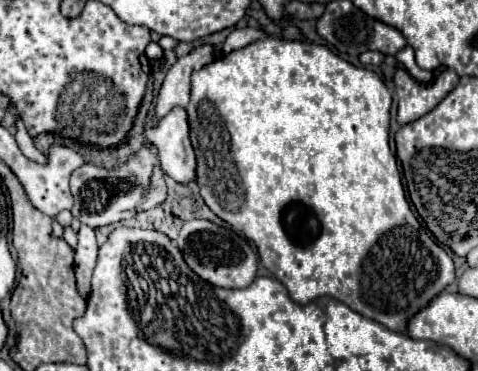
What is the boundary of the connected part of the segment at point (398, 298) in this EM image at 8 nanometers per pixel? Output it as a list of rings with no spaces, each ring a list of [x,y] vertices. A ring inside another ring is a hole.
[[[265,37],[229,55],[223,55],[191,77],[191,103],[187,107],[191,143],[197,155],[197,185],[207,207],[227,221],[231,227],[241,229],[247,239],[257,245],[261,263],[287,287],[293,301],[307,305],[317,297],[333,297],[349,305],[353,311],[385,325],[391,331],[405,331],[407,321],[423,309],[437,293],[441,293],[455,279],[455,265],[451,255],[429,237],[427,229],[415,219],[401,185],[397,157],[389,149],[389,109],[391,93],[379,75],[371,69],[355,67],[335,55],[327,45],[317,45],[303,39],[275,39]]]

